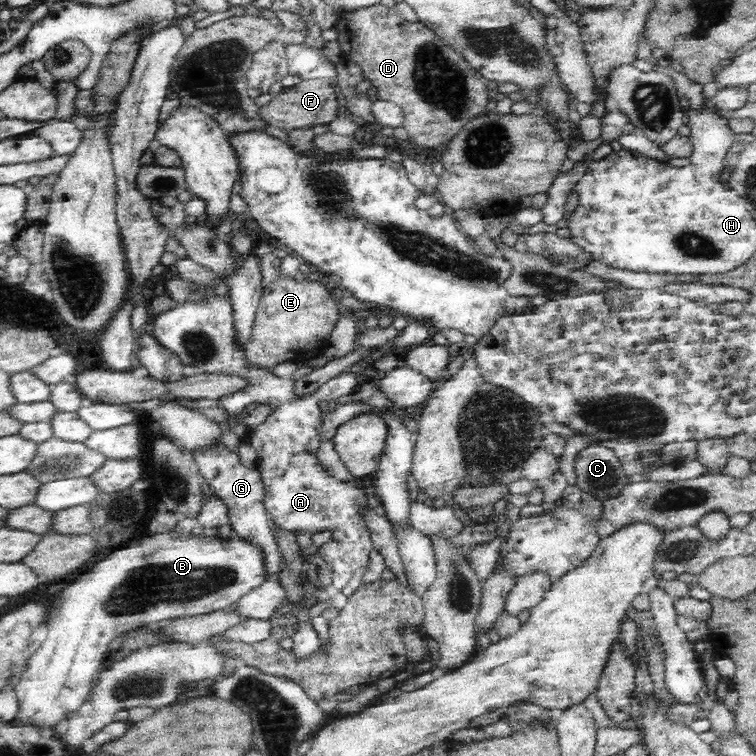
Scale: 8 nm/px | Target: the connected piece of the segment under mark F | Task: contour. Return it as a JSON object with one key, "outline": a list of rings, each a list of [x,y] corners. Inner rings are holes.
{"outline":[[[327,79],[303,80],[291,88],[286,88],[271,96],[272,99],[266,106],[259,108],[259,115],[268,124],[281,128],[284,132],[294,130],[312,129],[318,124],[329,124],[337,117],[341,104],[337,97],[338,90],[333,82]]]}

